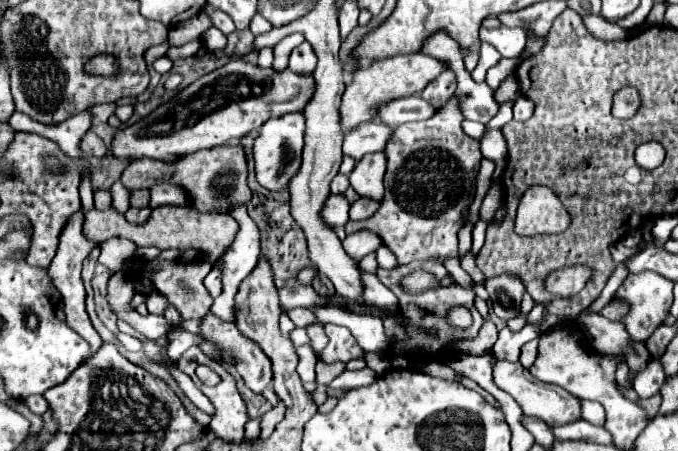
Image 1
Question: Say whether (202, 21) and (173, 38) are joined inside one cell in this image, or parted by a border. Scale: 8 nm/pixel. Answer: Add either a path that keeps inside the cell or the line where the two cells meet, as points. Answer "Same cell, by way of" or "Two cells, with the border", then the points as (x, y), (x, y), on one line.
Same cell, by way of (190, 32)

